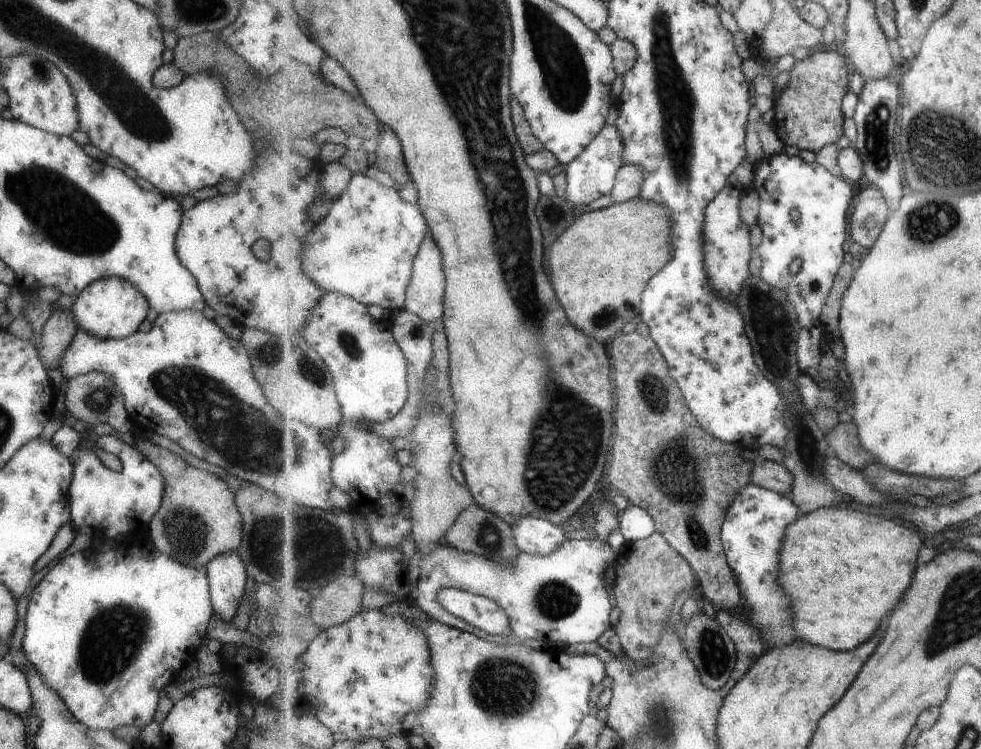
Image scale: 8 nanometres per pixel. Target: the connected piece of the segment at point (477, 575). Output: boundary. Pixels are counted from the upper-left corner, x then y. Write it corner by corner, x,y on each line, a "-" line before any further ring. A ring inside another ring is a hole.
570,539
565,540
565,544
559,546
559,550
553,550
553,554
549,556
521,552
513,564
503,566
501,562
493,562
485,556
458,550
446,542
440,543
429,552
416,550
410,560
411,576
416,582
412,601
429,617
453,629
459,629
459,624
463,626
463,620
459,620
449,610
445,610
437,600
443,588
458,588
495,600
509,616
511,628
513,628
513,634
509,636
509,640
515,640
517,646
523,646
525,640
562,642
565,647
596,642
603,634
611,630
613,604
609,600
609,594
605,592
603,582
606,569
614,567
618,554
607,542
601,542
601,540

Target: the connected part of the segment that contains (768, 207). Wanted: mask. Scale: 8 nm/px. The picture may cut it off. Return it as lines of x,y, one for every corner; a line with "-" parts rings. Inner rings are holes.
785,153
777,154
771,158
763,158
754,165
753,190
759,195
760,207
758,224
763,232
763,242
758,248
757,273
764,282
781,290
788,290
791,304
799,312
798,360
799,368
804,374
814,377
817,375
819,362
824,353
821,350
821,340
826,329
821,322
821,312
825,308
825,302
829,298
831,288
835,286
835,278
839,274
839,268
845,261
845,240
849,234
849,206
853,202
854,186
843,177
828,172
821,164
805,162
799,156
788,156
-
791,210
799,212
798,219
793,222
-
798,258
802,262
802,268
797,274
791,274
789,264

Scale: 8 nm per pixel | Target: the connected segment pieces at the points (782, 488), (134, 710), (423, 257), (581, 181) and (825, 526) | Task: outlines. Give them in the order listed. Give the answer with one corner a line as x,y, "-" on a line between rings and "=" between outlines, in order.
757,459
752,471
752,483
773,490
777,494
789,494
793,489
793,476
783,463
=
145,530
141,532
141,540
138,537
133,545
126,549
97,552
90,547
83,551
73,552
73,554
59,560
35,585
33,592
28,596
23,640
21,640
21,651
25,656
25,662
32,665
35,672
41,676
41,680
45,682
45,686
53,694
59,696
59,700
65,706
68,714
86,728
113,731
123,725
149,723
157,707
158,694
163,686
177,676
179,671
192,660
197,648
206,642
205,630
207,630
207,622
212,616
207,588
204,568
185,566
185,564
157,552
147,538
=
428,230
414,261
413,278
407,290
405,310
425,322
441,323
445,316
445,290
443,256
=
605,126
602,132
587,146
587,150
576,161
567,165
567,198
575,205
591,204
601,196
611,195
617,183
617,174
624,166
624,142
621,132
612,126
=
819,508
815,512
800,516
800,518
793,522
787,530
787,538
785,538
785,550
781,552
781,586
785,588
785,592
789,594
791,602
793,602
793,610
795,610
795,628
797,628
797,638
799,641
809,642
810,644
819,644
823,648
833,651
851,651
856,650
868,642
879,629
879,624
885,616
891,615
897,606
901,605
901,600
904,598
905,590
912,586
913,578
916,573
917,554
923,546
924,540
919,537
918,530
915,528
911,530
909,526
897,524
893,520
885,520
873,514
863,514
850,509
843,510
841,508

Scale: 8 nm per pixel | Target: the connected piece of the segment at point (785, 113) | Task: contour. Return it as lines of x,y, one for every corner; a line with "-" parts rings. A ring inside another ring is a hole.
838,46
825,51
815,51
804,60
796,61
788,84
782,90
774,108
775,133
779,139
799,150
807,150
816,155
829,144
839,143
844,136
845,116
843,116
843,98
847,94
850,74
847,74
847,62
841,56

